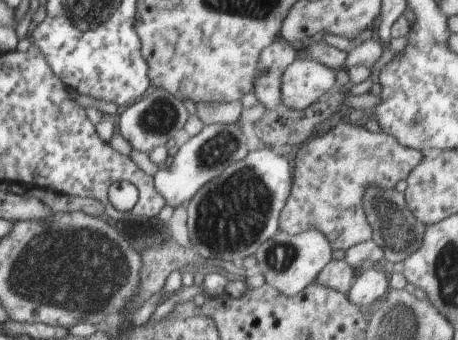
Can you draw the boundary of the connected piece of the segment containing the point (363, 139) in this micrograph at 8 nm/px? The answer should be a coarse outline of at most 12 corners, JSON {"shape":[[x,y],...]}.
{"shape":[[361,123],[296,151],[284,233],[347,250],[373,237],[362,199],[425,153]]}

